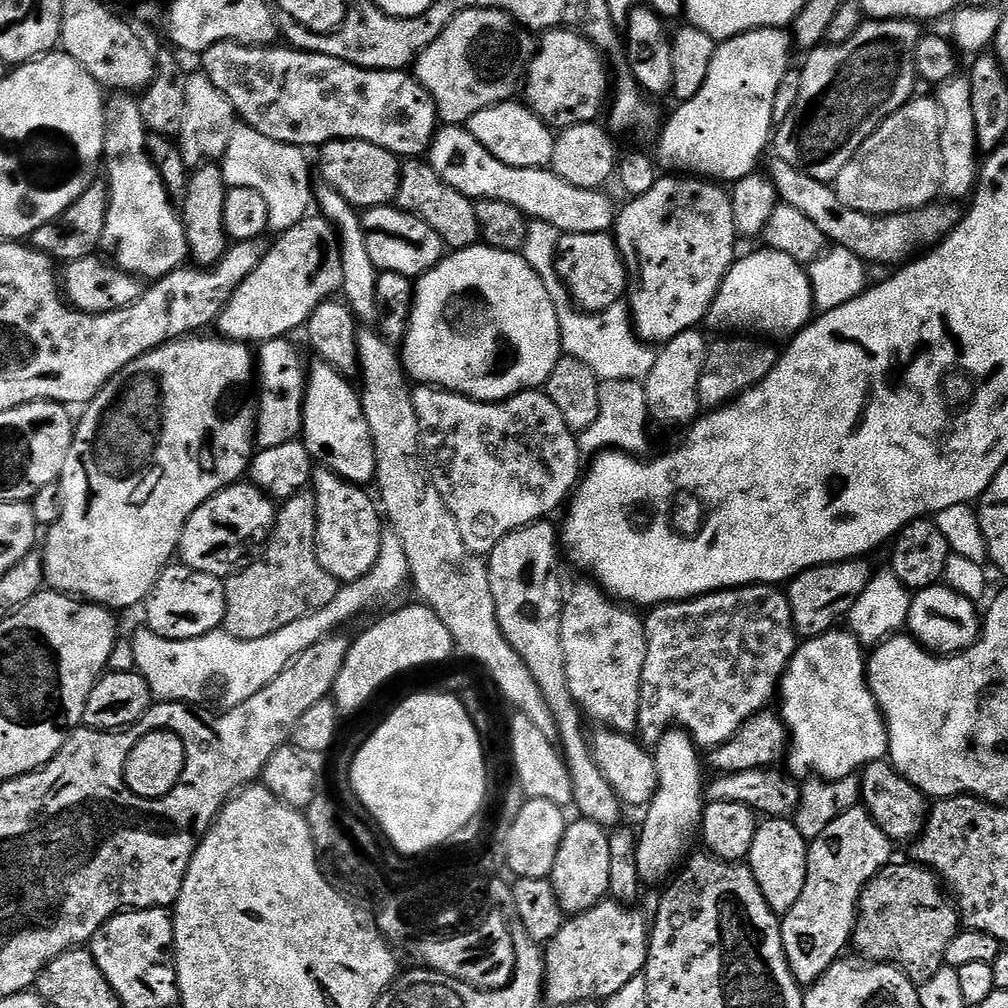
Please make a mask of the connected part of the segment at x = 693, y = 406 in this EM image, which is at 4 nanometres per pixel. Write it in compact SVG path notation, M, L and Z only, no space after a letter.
M700 330L678 334L670 343L657 351L654 370L643 381L646 390L648 415L660 424L684 424L688 426L701 415L698 398L698 378L702 378L702 366L706 362L709 341L704 340Z

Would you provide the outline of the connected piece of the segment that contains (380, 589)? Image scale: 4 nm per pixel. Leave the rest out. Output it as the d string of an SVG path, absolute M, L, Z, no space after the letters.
M388 530L381 538L381 554L373 569L352 584L343 585L330 606L322 606L322 610L306 614L306 618L297 618L290 622L290 626L282 626L282 630L266 634L266 638L253 640L239 640L223 630L189 640L167 640L154 634L147 626L140 626L130 636L134 646L136 671L142 678L146 678L157 701L200 706L207 696L224 691L223 707L233 708L246 702L246 698L254 698L258 690L270 686L270 682L274 682L274 678L278 678L282 670L286 670L302 654L306 654L310 646L343 629L340 627L351 616L358 615L363 608L372 608L375 604L384 604L387 600L394 599L409 584L406 550L402 550L402 542L396 533Z

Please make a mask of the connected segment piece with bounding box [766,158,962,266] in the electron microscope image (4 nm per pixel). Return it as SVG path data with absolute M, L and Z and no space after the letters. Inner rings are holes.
M773 159L773 164L766 168L767 175L771 176L776 192L781 201L794 210L806 214L818 230L833 245L845 247L852 251L860 260L873 264L896 264L899 265L903 256L911 257L929 246L935 246L952 233L953 228L960 223L962 212L955 203L933 202L925 208L918 208L915 212L901 212L898 216L871 216L862 214L858 210L850 210L838 198L835 187L831 183L810 178L810 174L802 174L794 166L790 166L785 160ZM919 248L924 248L920 249ZM917 251L917 252L916 252ZM911 252L916 252L912 253Z

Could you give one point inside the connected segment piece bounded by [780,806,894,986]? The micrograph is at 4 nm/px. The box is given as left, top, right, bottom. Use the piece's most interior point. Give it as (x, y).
(851, 851)

